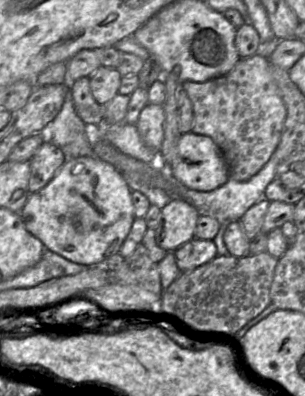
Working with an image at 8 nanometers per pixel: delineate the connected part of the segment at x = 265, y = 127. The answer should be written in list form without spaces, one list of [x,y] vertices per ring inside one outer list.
[[[261,54],[241,58],[222,76],[205,82],[185,81],[182,87],[193,106],[192,132],[212,138],[228,165],[230,178],[247,181],[258,173],[276,150],[286,118],[269,59]]]

